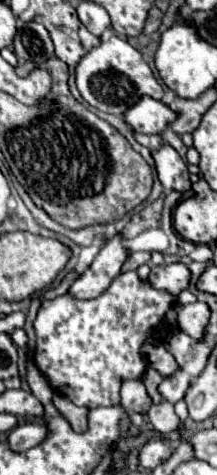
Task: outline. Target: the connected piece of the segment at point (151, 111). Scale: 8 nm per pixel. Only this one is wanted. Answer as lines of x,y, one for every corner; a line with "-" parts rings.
142,97
124,113
124,121
134,129
134,133
158,135
176,119
176,113
162,101
152,97

